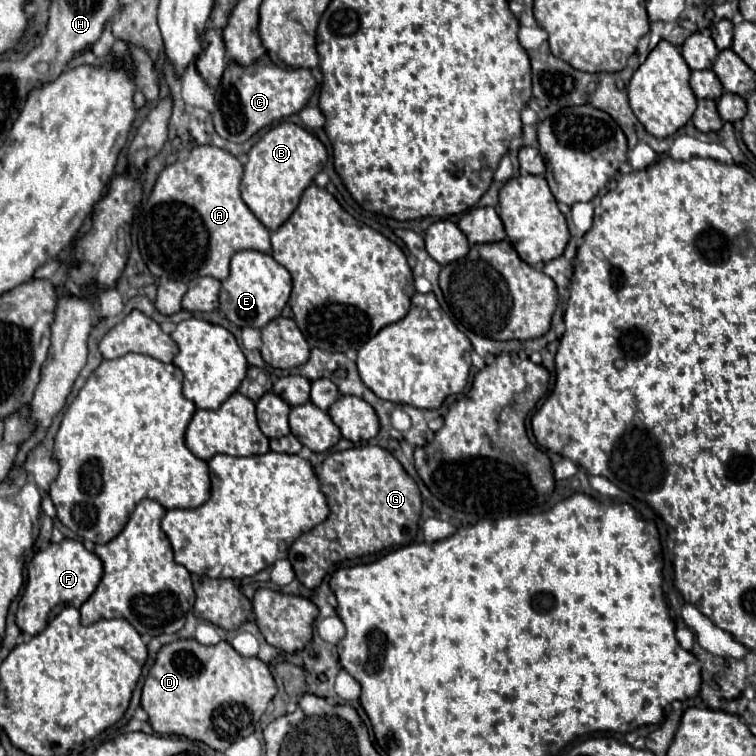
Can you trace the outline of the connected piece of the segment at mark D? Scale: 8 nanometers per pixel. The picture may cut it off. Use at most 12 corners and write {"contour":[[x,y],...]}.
{"contour":[[226,641],[160,649],[142,707],[160,735],[226,751],[274,695]]}

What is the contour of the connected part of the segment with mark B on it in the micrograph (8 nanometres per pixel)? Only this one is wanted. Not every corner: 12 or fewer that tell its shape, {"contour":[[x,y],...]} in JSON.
{"contour":[[296,123],[248,153],[242,199],[276,231],[328,161]]}

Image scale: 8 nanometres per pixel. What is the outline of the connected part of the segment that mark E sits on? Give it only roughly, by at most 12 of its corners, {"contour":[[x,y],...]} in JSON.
{"contour":[[238,251],[220,311],[262,329],[290,299],[288,269],[262,251]]}

